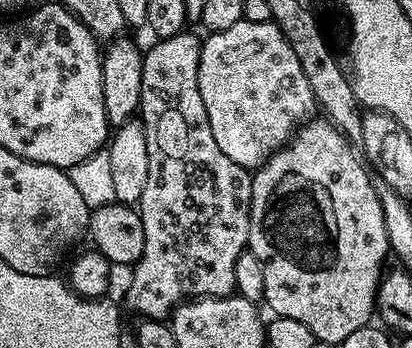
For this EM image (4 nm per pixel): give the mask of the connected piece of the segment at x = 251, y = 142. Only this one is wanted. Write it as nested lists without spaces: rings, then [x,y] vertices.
[[[239,21],[234,27],[218,29],[207,34],[200,47],[198,65],[198,91],[202,91],[202,103],[206,103],[206,119],[218,143],[222,155],[234,159],[243,169],[255,171],[278,150],[283,149],[292,140],[297,129],[310,121],[318,106],[306,83],[306,74],[294,47],[286,41],[286,35],[277,27],[275,21],[250,23]]]

